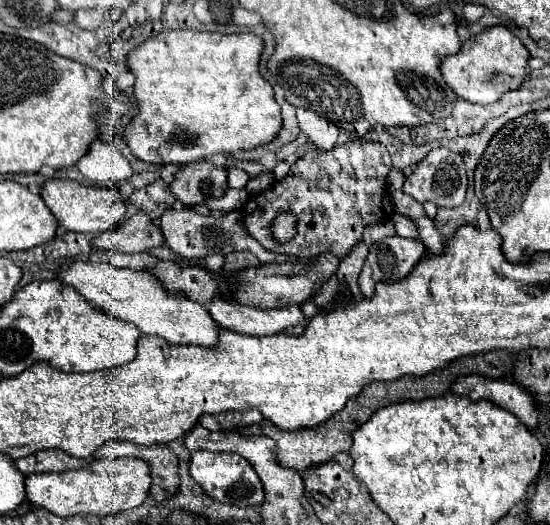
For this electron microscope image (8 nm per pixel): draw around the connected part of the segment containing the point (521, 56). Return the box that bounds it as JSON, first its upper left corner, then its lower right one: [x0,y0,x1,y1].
[442,26,530,104]

